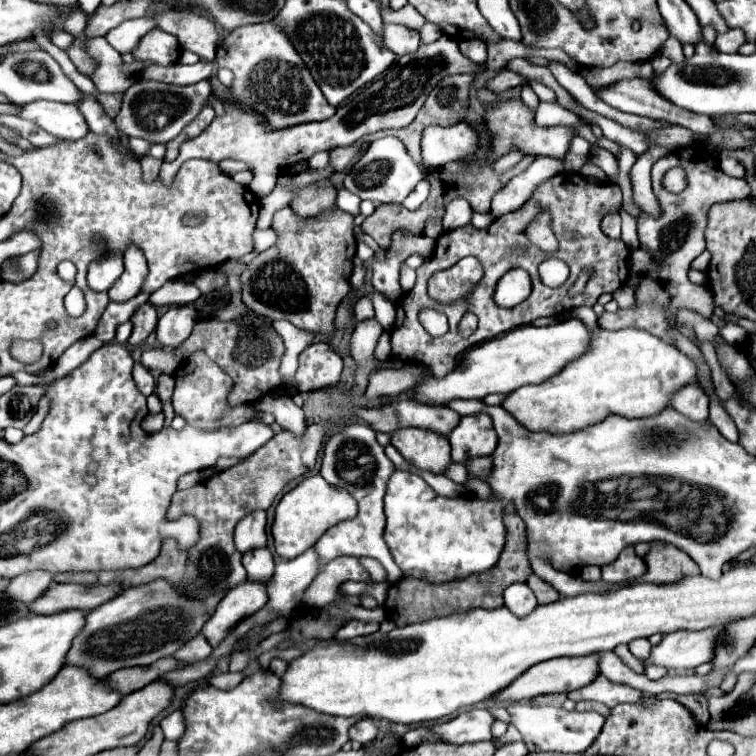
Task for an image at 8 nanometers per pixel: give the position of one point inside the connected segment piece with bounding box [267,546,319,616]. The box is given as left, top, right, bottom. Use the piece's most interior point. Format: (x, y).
(292, 577)

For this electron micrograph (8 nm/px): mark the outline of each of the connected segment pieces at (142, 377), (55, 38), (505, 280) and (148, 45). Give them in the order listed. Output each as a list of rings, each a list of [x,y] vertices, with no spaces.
[[[135,362],[135,366],[133,366],[133,380],[135,380],[137,388],[139,388],[145,396],[153,394],[153,388],[155,388],[155,378],[151,376],[151,372],[149,372],[149,370],[147,370],[141,362]]]
[[[53,30],[53,32],[51,32],[51,42],[53,42],[57,48],[61,48],[61,50],[69,50],[71,44],[73,44],[73,36],[69,36],[69,34],[63,32],[63,30]]]
[[[511,268],[497,282],[495,302],[505,308],[513,308],[519,302],[525,302],[531,294],[531,278],[523,268]]]
[[[151,30],[147,32],[139,44],[131,50],[133,58],[139,62],[153,62],[161,66],[175,64],[181,56],[181,48],[175,36],[163,32],[163,30]]]

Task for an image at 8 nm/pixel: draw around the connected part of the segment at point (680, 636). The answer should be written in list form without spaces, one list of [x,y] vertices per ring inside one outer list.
[[[723,626],[699,630],[699,632],[671,632],[663,638],[661,644],[653,646],[651,656],[645,660],[647,664],[657,664],[667,670],[687,670],[697,668],[703,662],[711,662],[715,636],[721,634]]]

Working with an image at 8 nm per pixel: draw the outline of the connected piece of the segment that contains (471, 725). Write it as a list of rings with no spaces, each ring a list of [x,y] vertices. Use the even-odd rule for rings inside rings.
[[[473,708],[461,712],[457,718],[431,726],[431,732],[447,744],[467,744],[467,742],[481,742],[491,740],[491,724],[493,716],[487,710]]]

